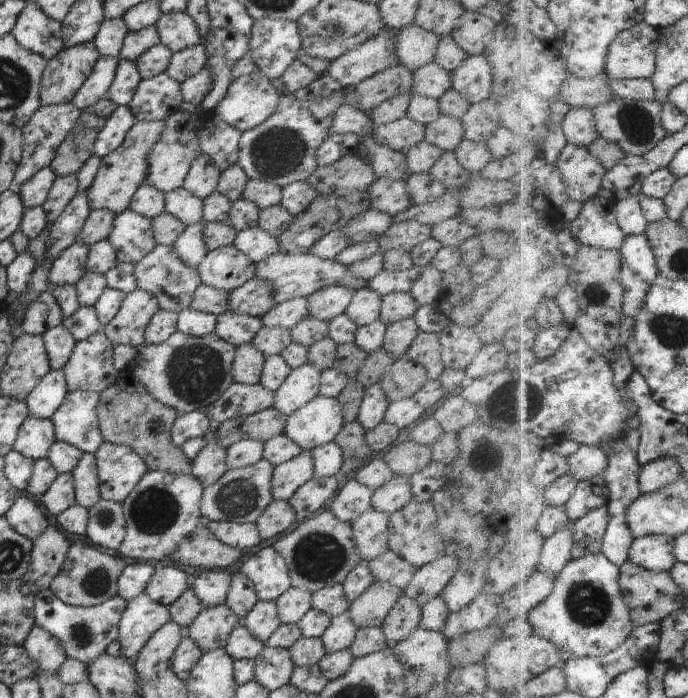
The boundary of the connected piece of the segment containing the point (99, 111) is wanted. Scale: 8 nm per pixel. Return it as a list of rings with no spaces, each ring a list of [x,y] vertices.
[[[106,97],[81,110],[76,126],[58,146],[56,156],[50,163],[54,174],[75,175],[82,168],[93,155],[95,138],[117,108],[118,105]]]

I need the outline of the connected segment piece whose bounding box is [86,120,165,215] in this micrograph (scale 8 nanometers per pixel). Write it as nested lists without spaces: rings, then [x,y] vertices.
[[[165,120],[137,121],[126,134],[122,146],[101,158],[100,168],[98,168],[92,186],[86,193],[90,211],[94,209],[110,210],[117,215],[129,208],[134,193],[147,180],[148,162],[146,162],[146,158],[148,158],[152,146],[162,136],[164,124]]]

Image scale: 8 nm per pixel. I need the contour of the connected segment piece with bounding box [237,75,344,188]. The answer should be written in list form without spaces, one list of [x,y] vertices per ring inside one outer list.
[[[322,75],[312,82],[310,86],[294,92],[287,89],[283,92],[276,90],[279,98],[276,112],[262,124],[244,131],[240,138],[237,164],[244,170],[246,176],[250,180],[265,179],[278,186],[278,188],[284,188],[293,182],[302,182],[310,178],[310,174],[318,166],[315,158],[316,150],[320,148],[322,141],[329,137],[328,132],[330,130],[328,128],[332,124],[332,114],[336,112],[338,106],[342,106],[343,88],[342,84],[336,82],[334,78]]]

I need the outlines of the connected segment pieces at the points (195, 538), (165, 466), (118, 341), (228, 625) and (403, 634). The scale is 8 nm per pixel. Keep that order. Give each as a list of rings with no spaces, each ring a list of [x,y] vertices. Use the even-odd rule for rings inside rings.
[[[202,523],[188,538],[182,540],[178,550],[170,558],[201,570],[210,570],[228,568],[243,553],[238,548],[220,542]]]
[[[128,367],[120,376],[117,376],[110,388],[99,394],[97,414],[104,441],[129,446],[144,460],[150,470],[191,475],[191,461],[186,458],[182,449],[174,446],[170,440],[173,420],[176,420],[180,414],[158,400],[154,400]]]
[[[137,288],[124,295],[118,314],[102,332],[114,345],[139,347],[144,343],[146,326],[158,309],[158,301],[150,293]]]
[[[225,604],[218,606],[211,606],[210,608],[202,607],[200,614],[194,618],[192,626],[185,629],[185,636],[192,638],[192,640],[200,647],[201,651],[211,651],[214,649],[224,649],[226,641],[230,633],[236,626],[240,624],[240,620],[230,608]]]
[[[403,593],[392,607],[392,610],[386,615],[381,626],[386,644],[391,649],[406,640],[414,630],[420,627],[421,607]]]

